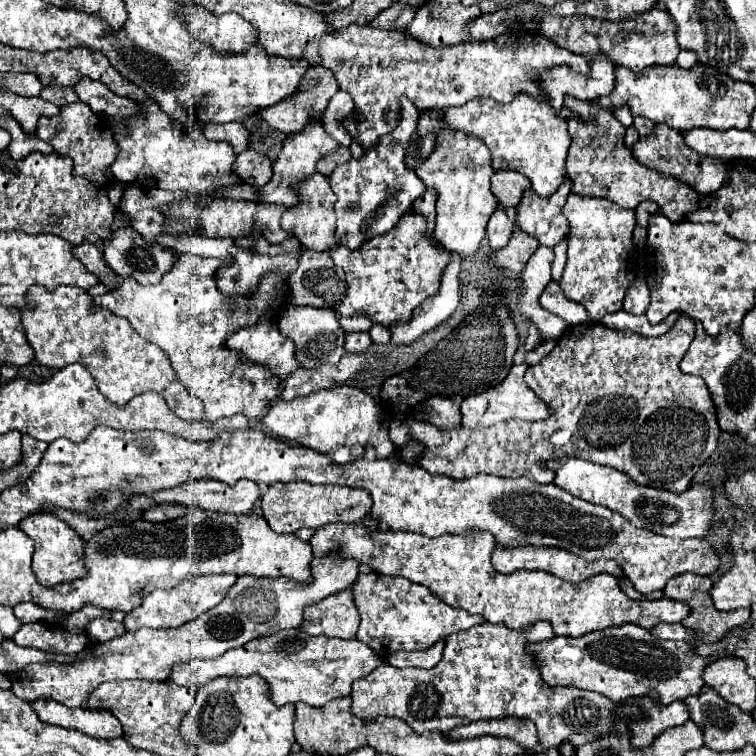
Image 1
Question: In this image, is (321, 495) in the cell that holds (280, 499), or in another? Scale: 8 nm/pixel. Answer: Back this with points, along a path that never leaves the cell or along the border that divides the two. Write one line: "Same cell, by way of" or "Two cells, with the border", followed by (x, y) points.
Same cell, by way of (300, 493)

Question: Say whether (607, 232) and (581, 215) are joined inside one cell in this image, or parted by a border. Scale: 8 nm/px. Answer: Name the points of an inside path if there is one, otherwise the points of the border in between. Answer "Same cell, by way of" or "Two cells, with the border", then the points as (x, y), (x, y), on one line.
Same cell, by way of (595, 221)

